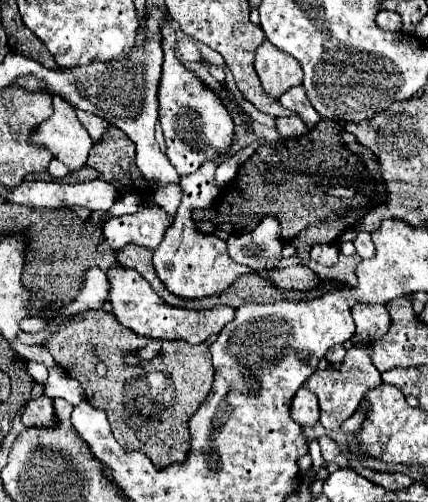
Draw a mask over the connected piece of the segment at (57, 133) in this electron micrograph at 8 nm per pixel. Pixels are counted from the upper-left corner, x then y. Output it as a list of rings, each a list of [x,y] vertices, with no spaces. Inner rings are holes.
[[[52,95],[54,115],[46,119],[30,137],[30,143],[50,149],[56,159],[60,159],[70,171],[78,171],[86,165],[92,139],[88,131],[80,125],[74,115],[74,107],[62,97]]]

